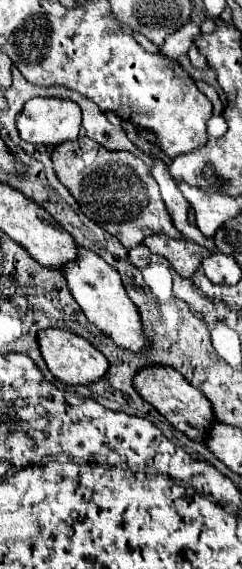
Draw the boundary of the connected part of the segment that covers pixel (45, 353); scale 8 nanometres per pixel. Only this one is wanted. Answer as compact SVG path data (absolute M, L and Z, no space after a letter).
M48 327L36 333L38 337L38 345L40 345L40 353L50 369L50 373L60 379L62 383L68 385L88 385L92 381L96 381L98 377L106 375L108 369L108 361L106 357L84 337L74 335L72 331L66 329L56 329L56 327Z

